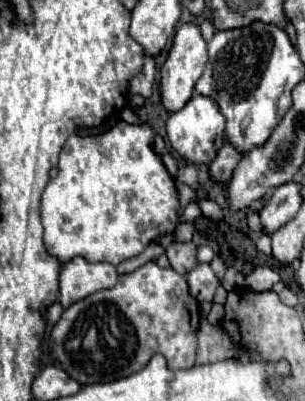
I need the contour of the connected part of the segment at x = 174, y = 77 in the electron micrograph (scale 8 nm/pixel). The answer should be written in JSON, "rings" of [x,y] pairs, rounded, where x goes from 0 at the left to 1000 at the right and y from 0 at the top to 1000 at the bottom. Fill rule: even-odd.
{"rings":[[[597,60],[577,75],[570,90],[570,110],[564,125],[538,155],[538,165],[525,170],[525,209],[531,209],[531,264],[551,279],[584,279],[636,234],[636,209],[649,204],[649,195],[662,190],[662,175],[675,165],[682,135],[675,135],[675,105],[656,85],[656,70],[636,60]]]}

